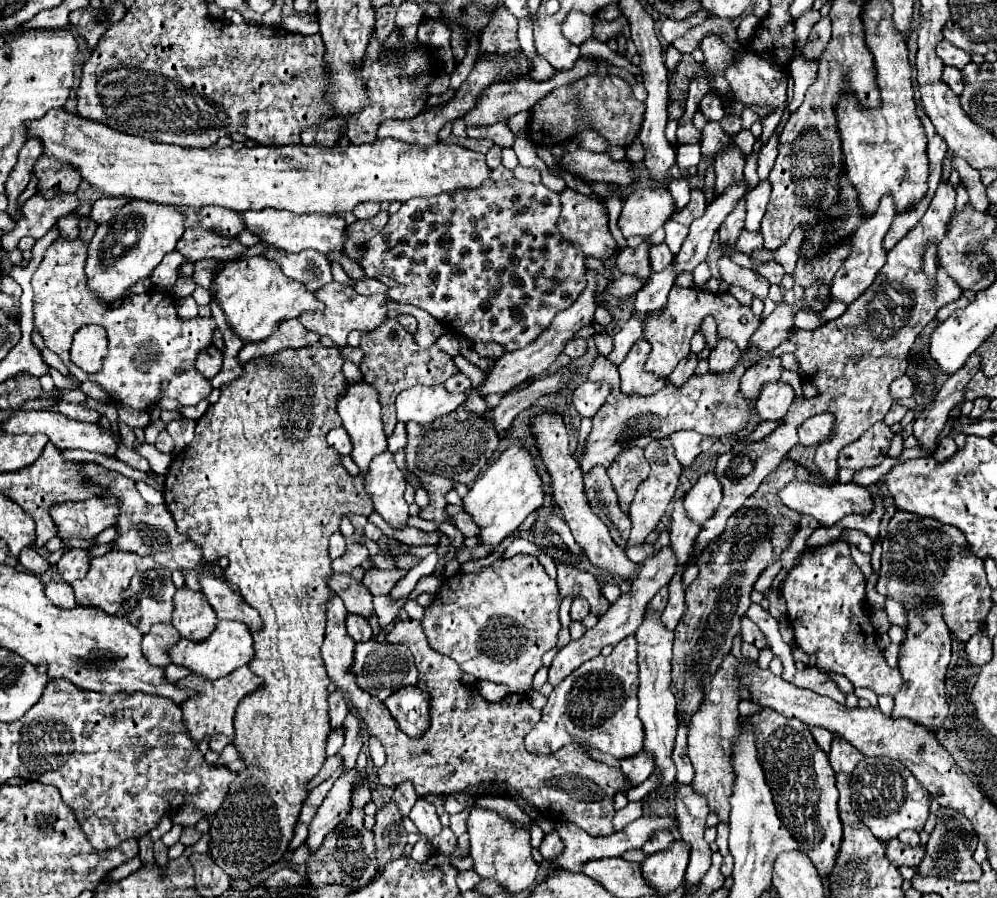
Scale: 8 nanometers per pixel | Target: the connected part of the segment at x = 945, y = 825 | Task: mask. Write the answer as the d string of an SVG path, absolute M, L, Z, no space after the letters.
M941 807L937 811L937 825L929 835L927 851L923 863L919 863L917 867L917 873L923 877L935 875L935 877L951 877L957 881L977 881L981 877L981 865L973 861L975 847L977 847L977 835L971 823L961 813Z

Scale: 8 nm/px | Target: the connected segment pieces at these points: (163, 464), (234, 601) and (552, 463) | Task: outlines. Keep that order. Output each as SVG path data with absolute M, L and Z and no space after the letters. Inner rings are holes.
M141 444L136 450L149 462L150 468L160 476L165 476L171 465L173 457L171 454L160 452L154 445ZM167 469L167 470L166 470Z
M205 565L197 571L201 591L207 595L207 601L217 613L217 619L235 619L247 623L251 631L257 631L261 627L261 617L257 609L247 605L243 597L229 587L225 579L219 579L217 575L207 575Z
M541 411L539 415L531 417L531 435L537 443L537 451L539 451L539 457L543 459L549 475L551 475L551 491L553 491L553 499L555 503L563 509L563 517L575 537L575 541L583 547L587 559L597 567L601 569L603 573L607 575L613 575L615 579L623 579L623 581L629 581L629 579L635 579L637 571L639 571L639 565L633 563L627 555L625 555L625 549L619 547L611 535L609 535L609 529L607 525L597 517L597 513L589 507L589 501L583 493L583 473L581 473L581 465L575 461L575 457L571 455L569 451L569 433L567 433L567 427L565 427L565 421L563 421L563 415L561 413L555 413L555 411Z

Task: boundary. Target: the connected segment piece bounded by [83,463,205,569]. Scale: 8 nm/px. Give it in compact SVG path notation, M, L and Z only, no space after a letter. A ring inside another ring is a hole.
M83 463L83 467L87 467L87 475L91 475L95 483L107 483L107 491L103 491L103 495L97 497L119 499L119 523L115 525L117 535L111 541L115 551L133 551L137 555L153 557L155 563L167 569L195 569L197 565L205 563L201 549L185 535L177 535L171 513L165 505L149 505L147 501L143 501L139 491L135 489L135 483L127 481L127 477L117 471L109 471L97 463Z

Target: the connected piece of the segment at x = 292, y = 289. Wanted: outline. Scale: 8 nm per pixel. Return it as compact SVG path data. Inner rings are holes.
M261 255L225 263L223 269L215 275L213 285L213 299L223 309L231 331L245 343L263 341L273 335L283 321L295 319L307 311L323 309L323 303L317 301L311 291L307 291L301 283L285 277L275 261L267 261Z

